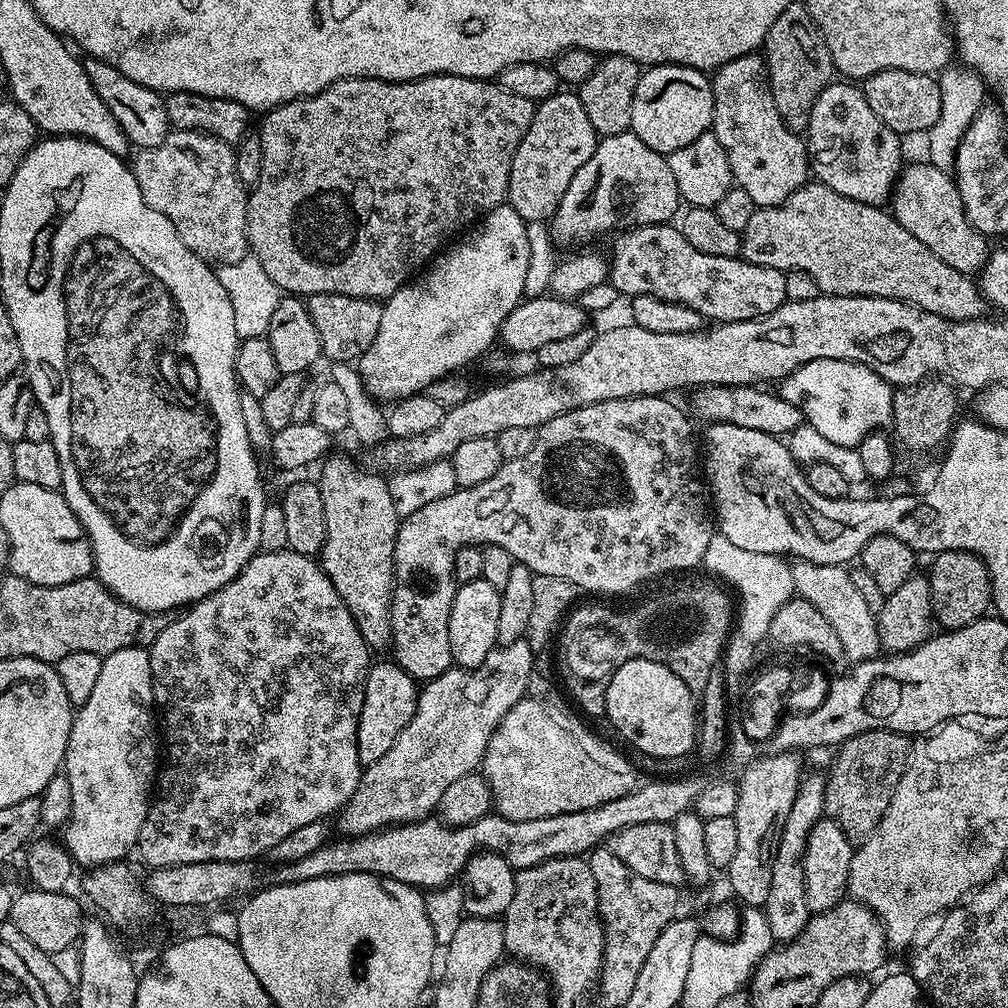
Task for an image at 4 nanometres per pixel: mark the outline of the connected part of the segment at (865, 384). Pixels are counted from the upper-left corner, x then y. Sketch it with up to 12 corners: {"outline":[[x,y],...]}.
{"outline":[[814,358],[779,381],[829,442],[856,448],[892,423],[893,385]]}

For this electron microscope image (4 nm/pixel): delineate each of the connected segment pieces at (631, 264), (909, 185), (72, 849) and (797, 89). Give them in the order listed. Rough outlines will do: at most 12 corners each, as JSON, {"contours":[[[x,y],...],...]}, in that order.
{"contours":[[[671,223],[616,238],[607,283],[726,324],[786,303],[783,272],[702,254]],[[903,169],[890,211],[946,266],[979,273],[989,237],[966,218],[955,179]],[[148,648],[103,657],[75,709],[62,843],[85,869],[140,843],[158,776]],[[803,3],[762,45],[774,106],[803,133],[834,80],[830,50]]]}

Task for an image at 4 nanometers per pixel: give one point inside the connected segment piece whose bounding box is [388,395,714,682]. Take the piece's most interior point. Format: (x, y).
(611, 495)

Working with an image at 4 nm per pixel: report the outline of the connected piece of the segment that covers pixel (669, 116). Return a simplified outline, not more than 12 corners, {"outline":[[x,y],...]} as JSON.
{"outline":[[699,68],[641,71],[631,132],[670,153],[709,131],[712,81]]}

